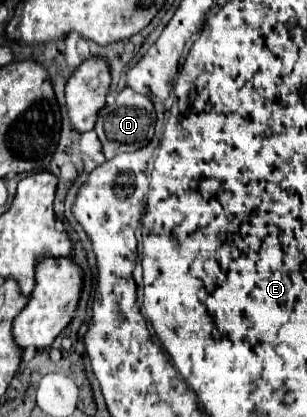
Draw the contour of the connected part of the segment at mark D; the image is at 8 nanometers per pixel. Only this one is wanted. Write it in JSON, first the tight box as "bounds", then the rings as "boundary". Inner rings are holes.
{"bounds":[95,86,157,160],"boundary":[[[129,86],[125,90],[121,90],[117,100],[113,104],[105,106],[99,112],[99,118],[97,118],[97,124],[95,124],[97,136],[99,136],[101,144],[103,144],[105,158],[111,160],[121,152],[135,152],[135,150],[147,146],[151,142],[151,138],[153,138],[155,122],[157,122],[157,114],[155,114],[153,102],[147,96],[137,94]]]}

